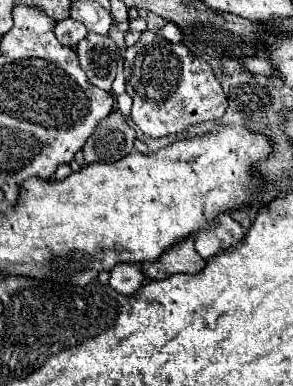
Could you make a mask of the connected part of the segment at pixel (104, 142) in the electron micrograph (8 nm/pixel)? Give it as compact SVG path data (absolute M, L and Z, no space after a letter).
M110 113L100 121L98 129L84 143L84 149L82 149L84 161L86 165L96 161L102 161L102 163L118 161L132 151L134 139L136 139L136 133L126 123L124 115Z

